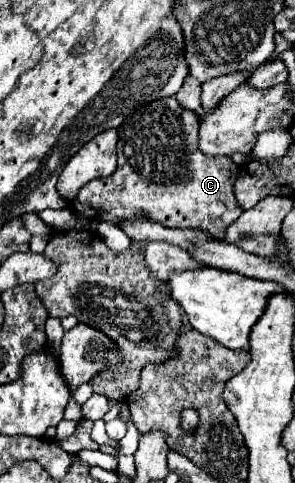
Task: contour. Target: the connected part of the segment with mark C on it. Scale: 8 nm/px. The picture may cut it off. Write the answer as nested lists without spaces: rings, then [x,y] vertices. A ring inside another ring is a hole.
[[[166,97],[152,101],[124,119],[118,127],[118,167],[106,179],[94,179],[86,183],[78,197],[72,201],[74,211],[86,215],[90,221],[110,221],[118,223],[120,219],[130,219],[136,213],[144,213],[150,219],[166,225],[166,227],[190,227],[190,229],[206,229],[216,239],[226,235],[230,223],[240,217],[240,205],[234,197],[234,183],[238,175],[238,165],[232,157],[206,157],[198,149],[198,127],[200,119],[194,111],[180,107],[176,97]]]

